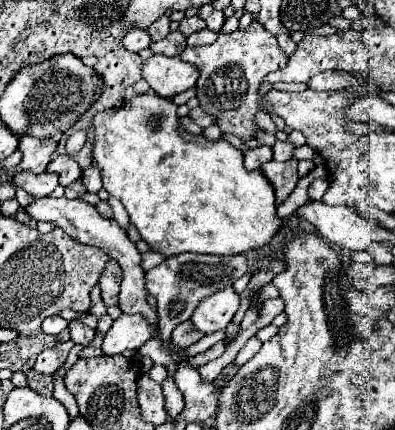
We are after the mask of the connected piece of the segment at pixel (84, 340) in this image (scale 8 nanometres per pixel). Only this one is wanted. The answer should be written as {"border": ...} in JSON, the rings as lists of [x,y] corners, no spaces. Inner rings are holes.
{"border":[[[71,321],[69,323],[69,331],[71,331],[71,341],[77,345],[89,345],[91,339],[95,337],[95,329],[83,325],[81,321]]]}

